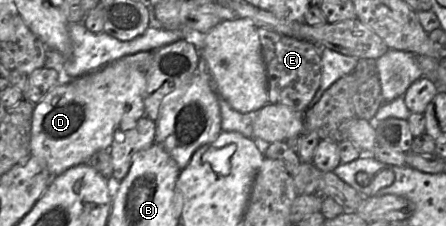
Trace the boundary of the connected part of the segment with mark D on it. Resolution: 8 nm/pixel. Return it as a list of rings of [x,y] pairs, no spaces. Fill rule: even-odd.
[[[118,60],[82,77],[62,80],[34,105],[30,155],[43,160],[54,176],[61,175],[73,166],[87,163],[94,153],[111,147],[116,130],[132,129],[139,119],[145,117],[146,88],[146,73]]]

